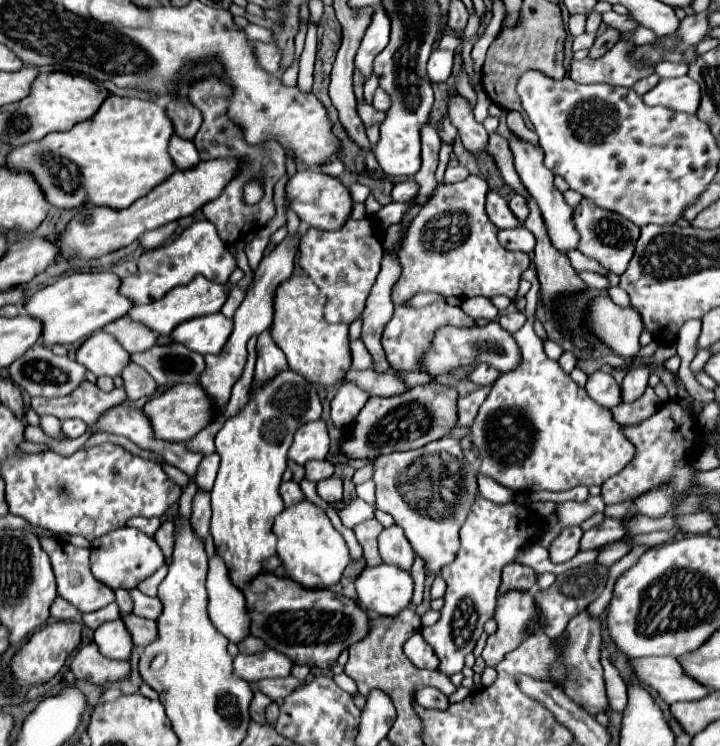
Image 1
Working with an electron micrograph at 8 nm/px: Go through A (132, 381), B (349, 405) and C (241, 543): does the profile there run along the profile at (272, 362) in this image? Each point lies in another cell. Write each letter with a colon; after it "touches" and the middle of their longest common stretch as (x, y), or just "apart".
A: apart
B: apart
C: touches (270, 378)

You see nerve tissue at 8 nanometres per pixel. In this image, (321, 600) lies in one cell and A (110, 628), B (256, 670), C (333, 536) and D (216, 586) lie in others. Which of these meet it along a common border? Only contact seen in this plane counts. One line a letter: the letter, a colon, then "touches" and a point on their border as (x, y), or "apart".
A: apart
B: touches (281, 653)
C: touches (304, 587)
D: touches (245, 610)

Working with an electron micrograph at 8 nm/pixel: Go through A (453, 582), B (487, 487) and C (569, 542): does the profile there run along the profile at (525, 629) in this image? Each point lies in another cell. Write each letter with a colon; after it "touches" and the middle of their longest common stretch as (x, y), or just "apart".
A: touches (495, 605)
B: apart
C: apart

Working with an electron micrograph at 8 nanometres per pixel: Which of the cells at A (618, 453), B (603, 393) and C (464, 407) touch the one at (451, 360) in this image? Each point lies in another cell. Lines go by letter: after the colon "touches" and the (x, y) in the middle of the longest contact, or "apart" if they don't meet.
A: touches (520, 355)
B: apart
C: apart

